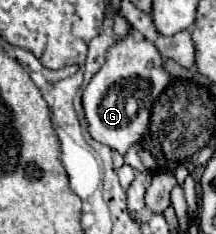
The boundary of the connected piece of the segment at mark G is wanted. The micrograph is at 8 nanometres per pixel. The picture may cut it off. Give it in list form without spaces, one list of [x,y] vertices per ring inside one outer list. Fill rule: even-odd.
[[[129,32],[107,50],[107,60],[93,80],[83,90],[83,108],[89,122],[89,132],[101,144],[125,154],[133,142],[139,142],[149,128],[153,100],[165,90],[171,76],[163,68],[163,58],[157,48]]]

